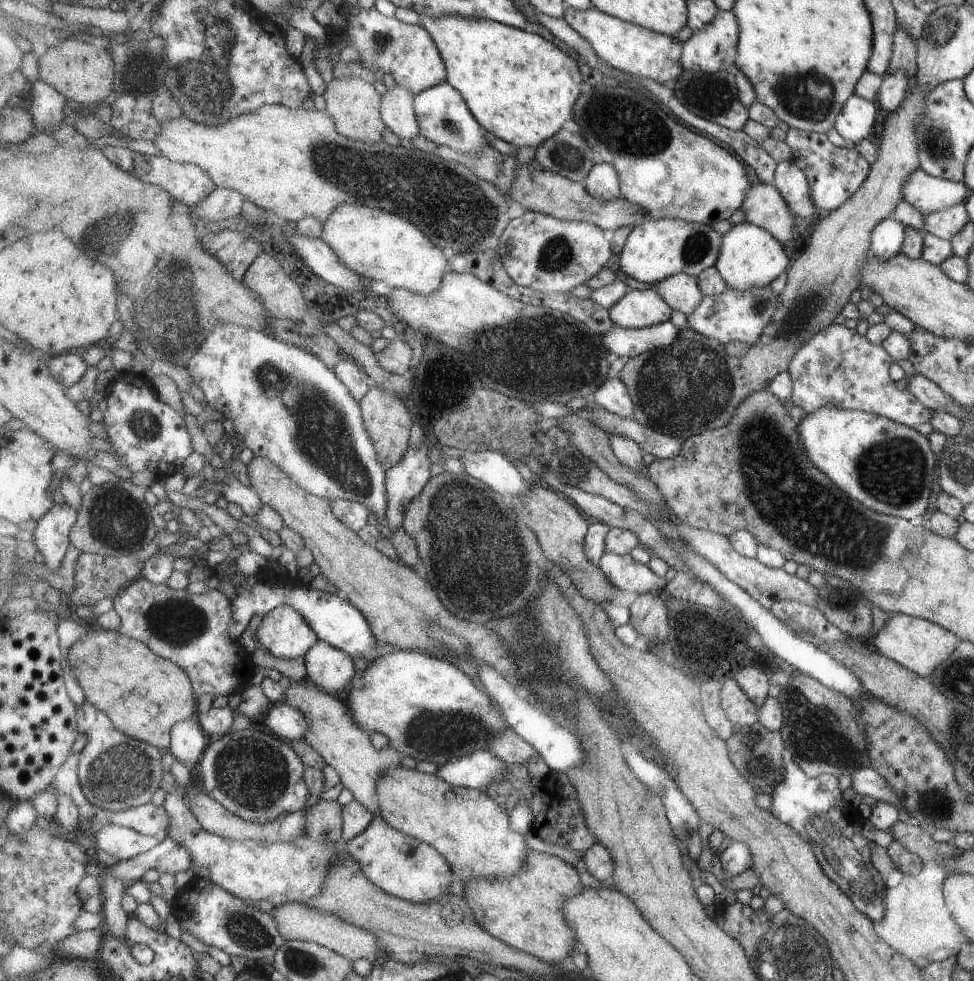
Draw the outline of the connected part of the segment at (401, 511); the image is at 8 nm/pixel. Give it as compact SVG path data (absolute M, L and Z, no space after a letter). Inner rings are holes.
M422 442L419 448L409 449L400 463L388 470L387 516L394 534L403 527L412 500L424 491L425 485L432 478L429 448L431 447Z

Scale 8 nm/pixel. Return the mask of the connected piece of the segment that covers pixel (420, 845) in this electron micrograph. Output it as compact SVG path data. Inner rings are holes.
M357 799L344 806L343 818L343 838L347 841L346 848L349 854L360 862L364 873L379 888L414 903L426 903L447 896L447 888L449 888L451 881L456 878L455 872L453 872L446 856L443 856L435 847L404 832L399 832L384 817L375 815Z

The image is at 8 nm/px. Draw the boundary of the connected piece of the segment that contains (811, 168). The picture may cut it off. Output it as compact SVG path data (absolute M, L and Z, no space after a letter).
M790 128L785 141L793 149L791 160L803 171L812 203L820 214L830 213L843 204L868 175L871 164L855 147L835 147L825 133L810 133Z

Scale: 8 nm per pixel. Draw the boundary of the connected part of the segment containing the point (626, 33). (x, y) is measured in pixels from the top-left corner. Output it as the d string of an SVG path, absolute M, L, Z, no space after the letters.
M567 6L563 17L591 42L597 54L605 62L624 73L629 72L634 77L653 79L665 85L672 85L685 71L682 63L684 44L677 40L676 36L655 32L650 28L607 14L595 6L584 11Z

